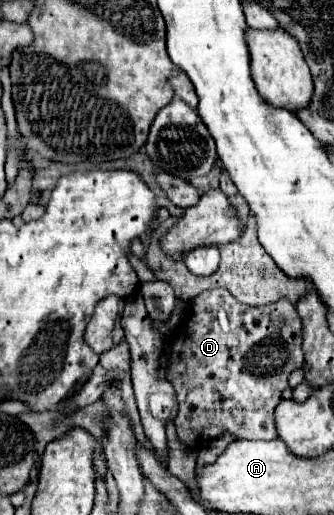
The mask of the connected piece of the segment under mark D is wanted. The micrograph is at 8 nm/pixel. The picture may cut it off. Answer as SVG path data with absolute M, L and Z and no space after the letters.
M214 288L192 298L188 308L188 318L170 346L166 362L168 382L174 386L178 398L178 414L174 418L178 440L190 448L202 448L224 432L232 434L234 440L276 438L274 408L282 400L288 376L304 366L302 322L296 306L288 298L266 306L246 306L226 288Z

